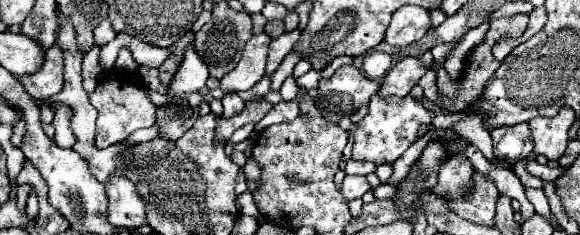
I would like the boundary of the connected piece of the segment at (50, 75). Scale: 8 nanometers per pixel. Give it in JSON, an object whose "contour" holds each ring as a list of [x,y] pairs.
{"contour":[[[56,44],[52,48],[48,48],[44,66],[38,70],[38,74],[22,76],[20,80],[26,86],[28,94],[38,98],[38,100],[46,100],[46,98],[58,94],[62,90],[62,86],[64,86],[64,78],[62,78],[62,50]]]}

